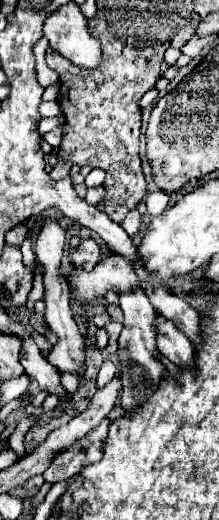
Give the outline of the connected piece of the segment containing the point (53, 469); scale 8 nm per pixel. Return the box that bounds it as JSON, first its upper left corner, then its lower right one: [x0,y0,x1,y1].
[42,420,108,484]

